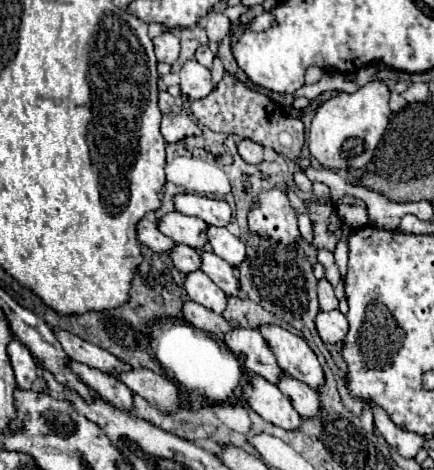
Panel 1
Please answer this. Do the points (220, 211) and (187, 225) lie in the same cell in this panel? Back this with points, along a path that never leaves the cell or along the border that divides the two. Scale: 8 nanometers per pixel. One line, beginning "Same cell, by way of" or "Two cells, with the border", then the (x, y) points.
Two cells, with the border (175, 211), (186, 214), (186, 216), (201, 218), (209, 225)

